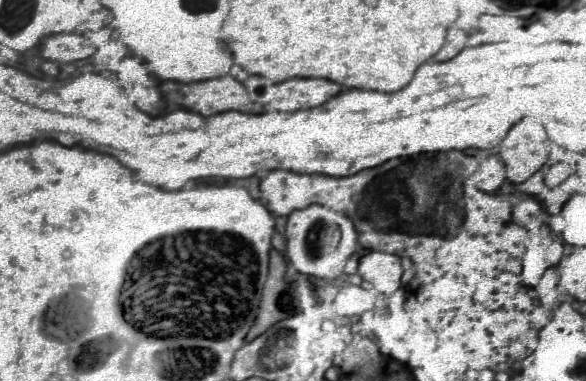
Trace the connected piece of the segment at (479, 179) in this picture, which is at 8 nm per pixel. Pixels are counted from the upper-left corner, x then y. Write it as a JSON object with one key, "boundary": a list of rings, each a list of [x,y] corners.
{"boundary":[[[498,156],[486,158],[474,176],[476,188],[488,194],[496,192],[504,180],[506,180],[506,164]]]}

